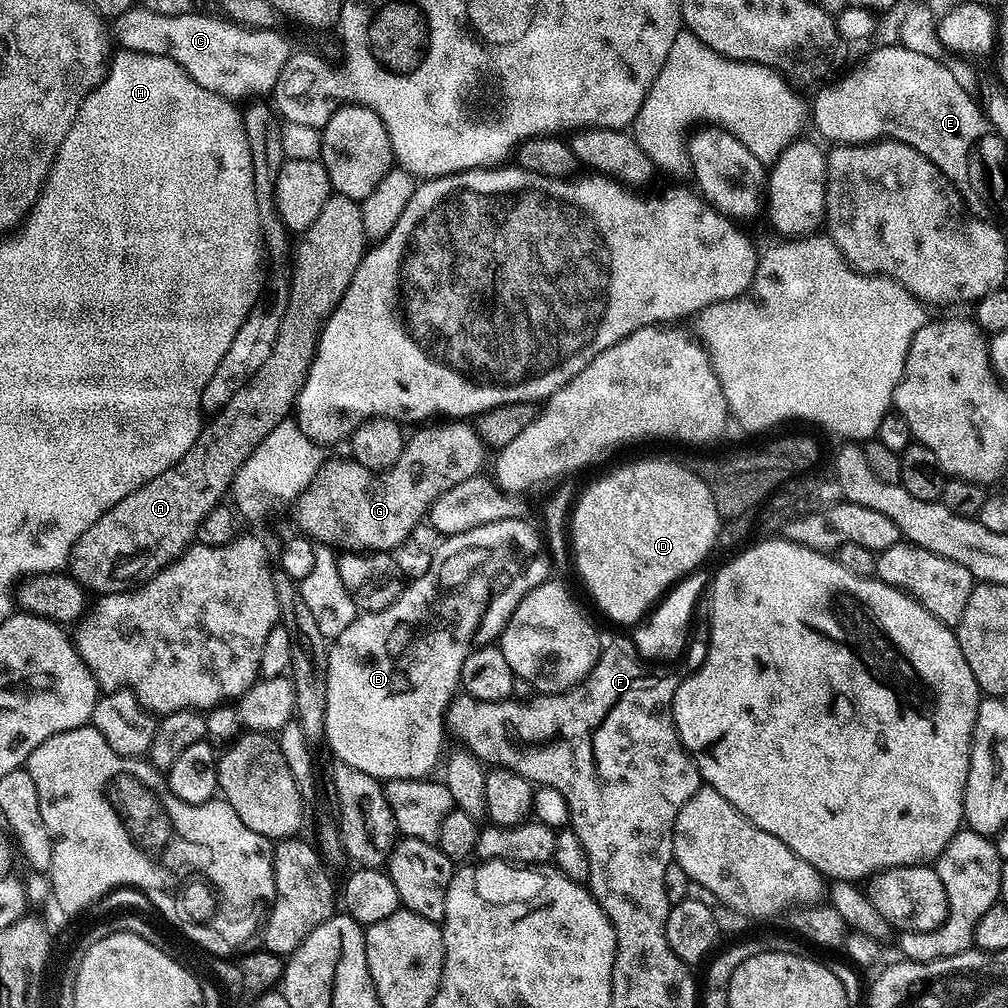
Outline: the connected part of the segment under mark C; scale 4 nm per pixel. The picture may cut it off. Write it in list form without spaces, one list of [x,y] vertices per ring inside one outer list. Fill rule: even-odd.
[[[134,6],[111,21],[110,36],[125,52],[170,58],[194,82],[198,82],[198,86],[206,86],[206,90],[214,90],[214,94],[227,100],[240,102],[243,96],[254,98],[258,92],[271,93],[290,55],[290,47],[279,36],[279,31],[243,28],[219,15],[203,16],[196,11],[150,14],[150,10]]]

